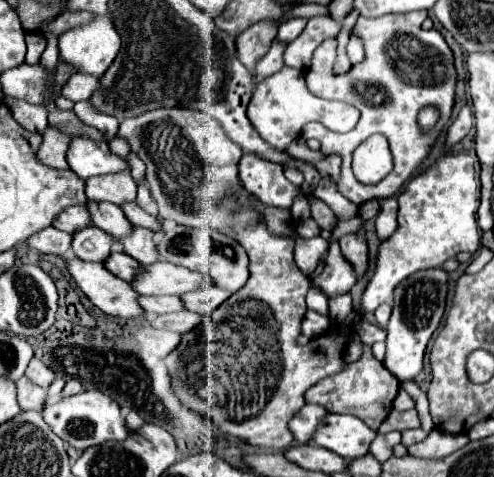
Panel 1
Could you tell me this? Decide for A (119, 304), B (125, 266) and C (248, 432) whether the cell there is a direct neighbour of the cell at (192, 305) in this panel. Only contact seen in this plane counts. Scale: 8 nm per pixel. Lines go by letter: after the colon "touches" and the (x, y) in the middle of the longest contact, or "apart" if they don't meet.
A: apart
B: apart
C: touches (218, 306)

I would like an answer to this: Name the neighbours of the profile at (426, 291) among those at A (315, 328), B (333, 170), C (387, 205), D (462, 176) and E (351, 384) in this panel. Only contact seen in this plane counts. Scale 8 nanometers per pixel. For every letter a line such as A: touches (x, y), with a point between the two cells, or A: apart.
A: apart
B: apart
C: apart
D: touches (410, 275)
E: touches (390, 371)

